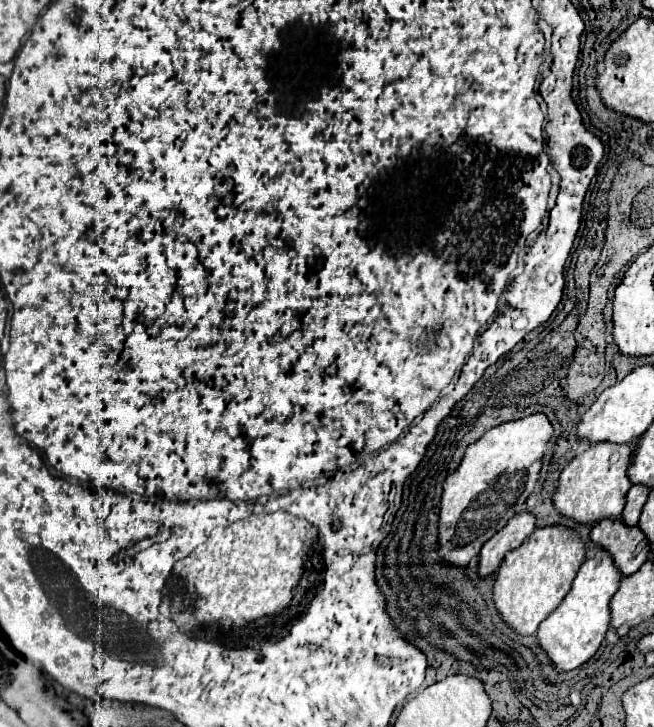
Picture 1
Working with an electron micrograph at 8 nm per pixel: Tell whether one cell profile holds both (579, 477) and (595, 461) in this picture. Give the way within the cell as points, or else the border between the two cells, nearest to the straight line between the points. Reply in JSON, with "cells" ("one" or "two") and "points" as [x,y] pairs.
{"cells":"one","points":[[586,468]]}

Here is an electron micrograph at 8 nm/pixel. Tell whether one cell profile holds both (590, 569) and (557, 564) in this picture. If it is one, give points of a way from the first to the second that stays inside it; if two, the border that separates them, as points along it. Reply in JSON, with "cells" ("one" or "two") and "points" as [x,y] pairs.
{"cells":"two","points":[[547,618],[549,614],[552,614],[559,607],[559,604],[563,602],[565,596],[571,591],[573,580],[577,577],[577,572],[586,559]]}

